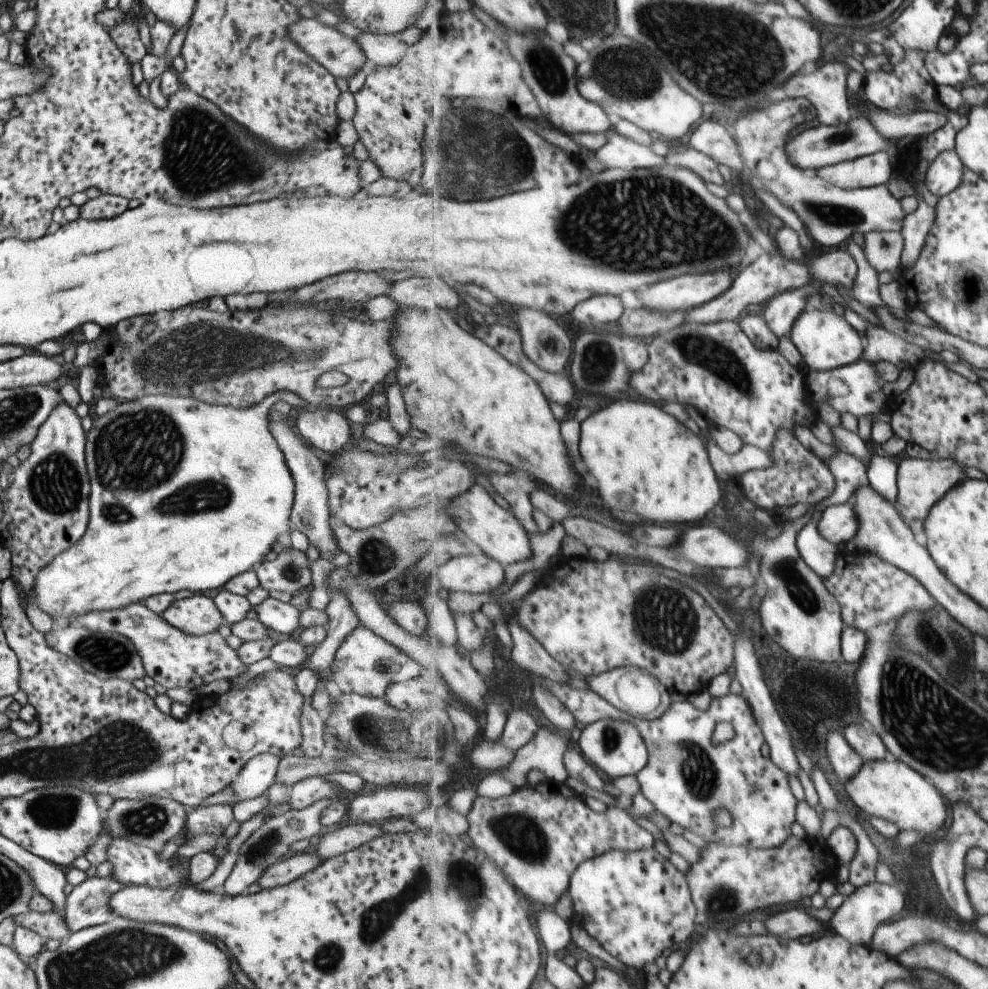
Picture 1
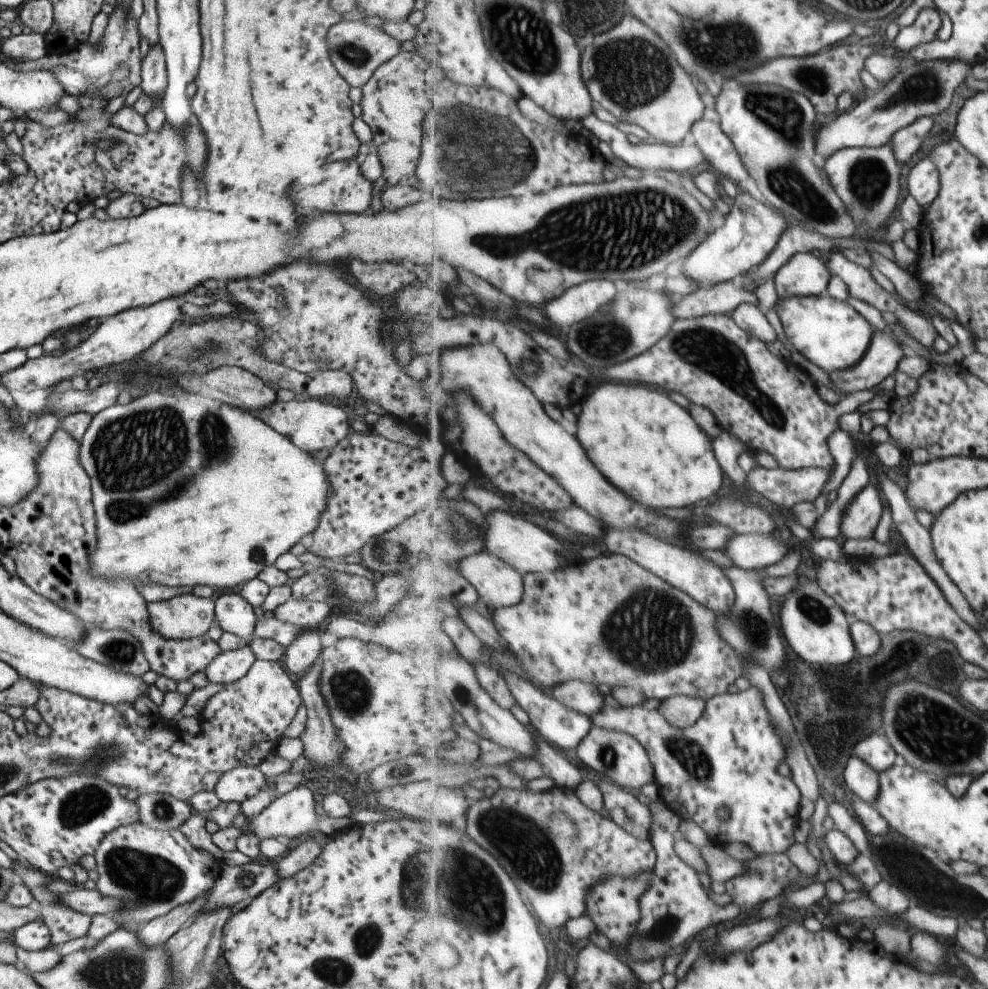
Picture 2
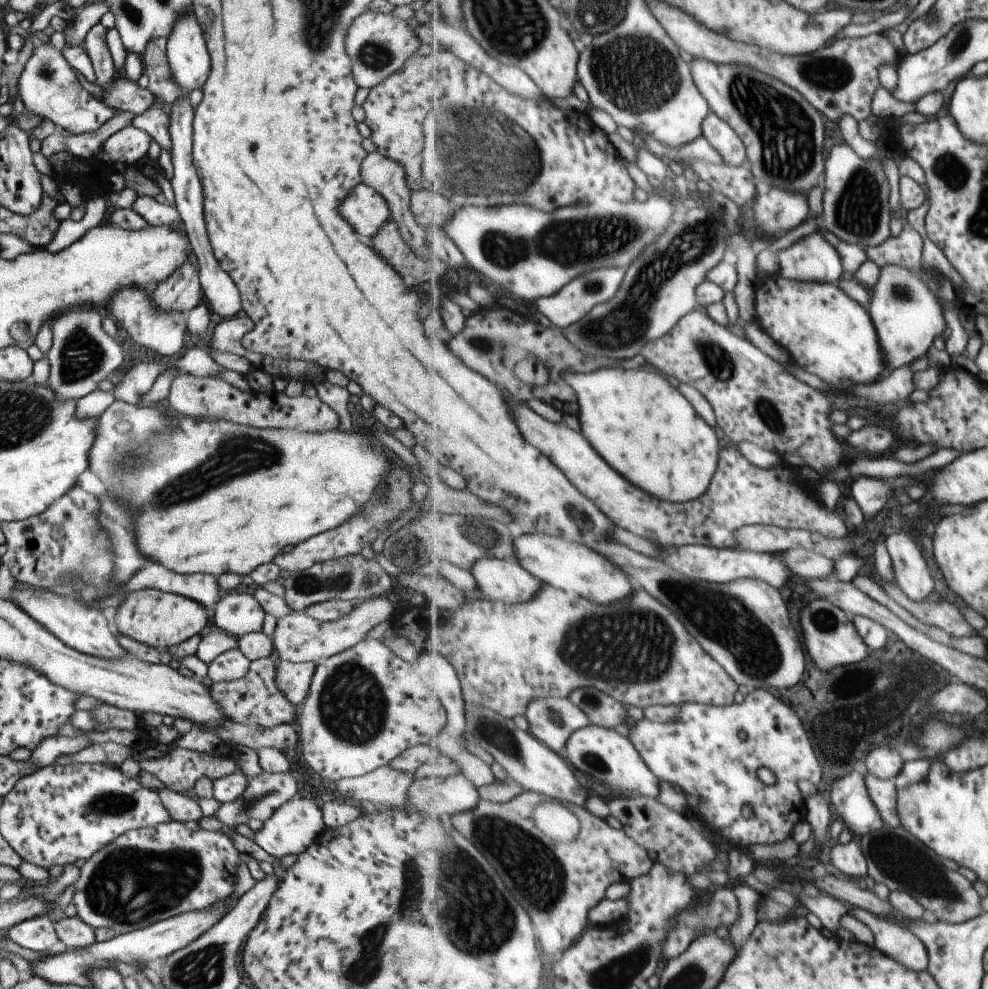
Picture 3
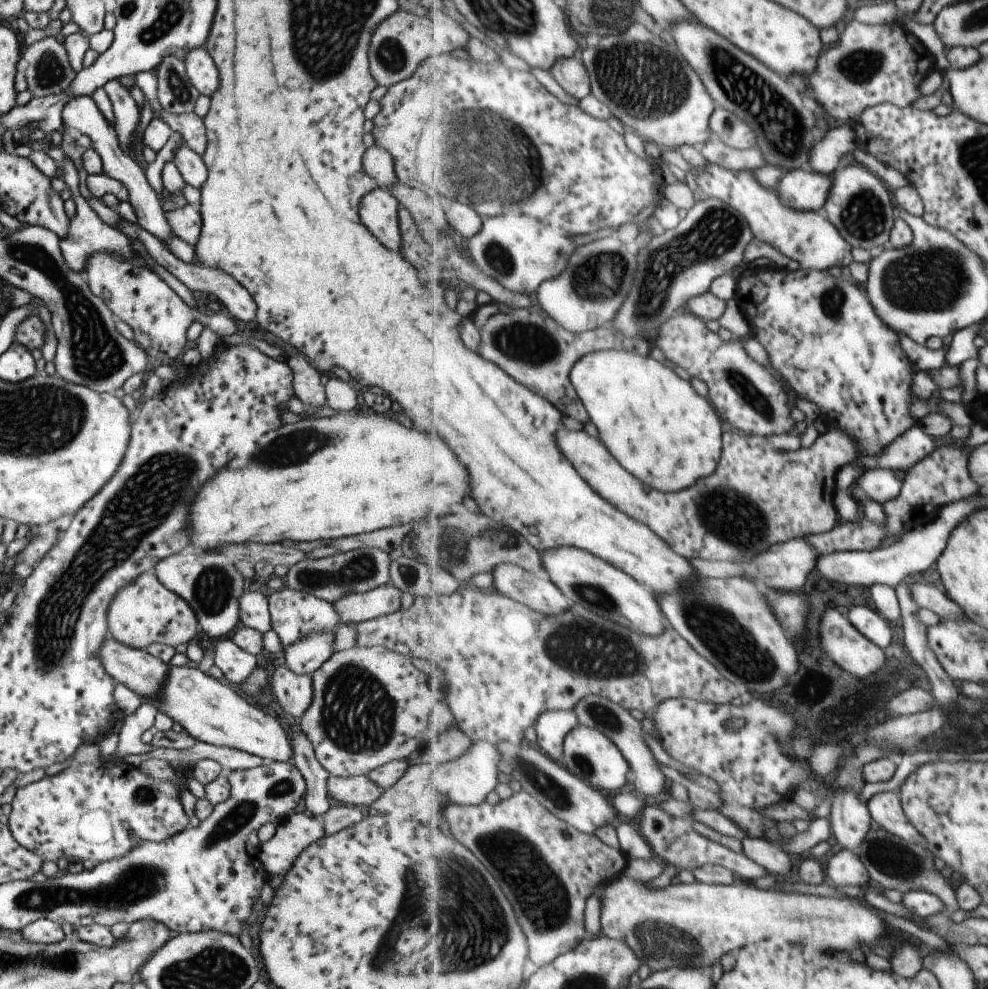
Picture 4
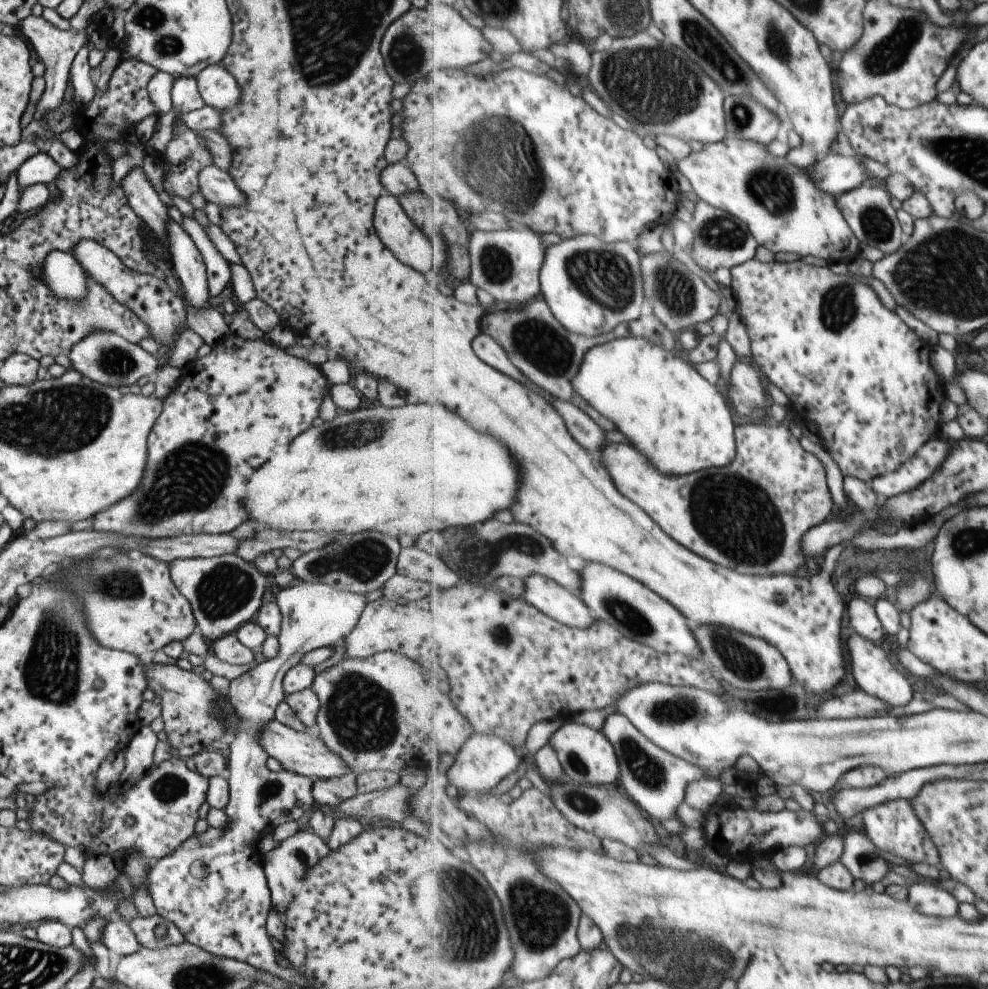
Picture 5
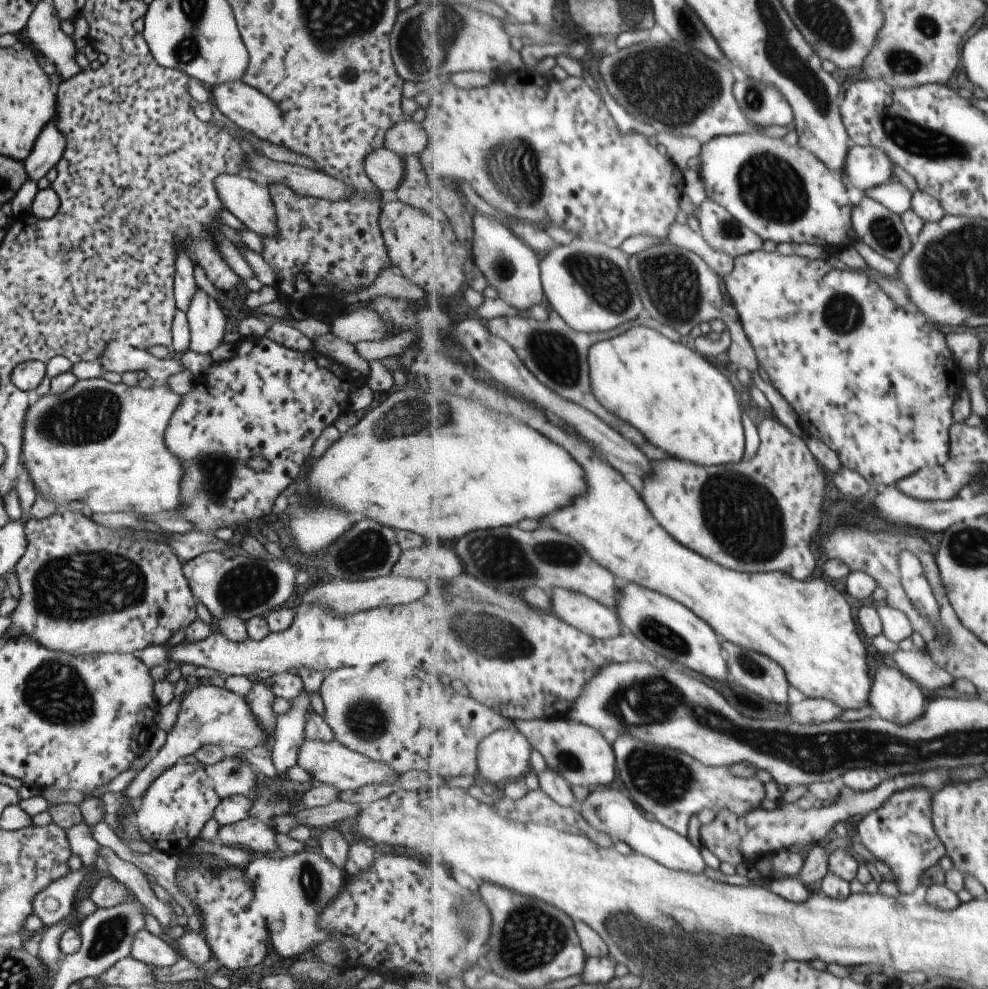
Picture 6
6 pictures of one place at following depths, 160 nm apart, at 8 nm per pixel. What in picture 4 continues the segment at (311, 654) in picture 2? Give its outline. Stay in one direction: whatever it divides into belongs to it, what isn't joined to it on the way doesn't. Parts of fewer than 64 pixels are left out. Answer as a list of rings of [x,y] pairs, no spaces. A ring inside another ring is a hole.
[[[281,661],[271,672],[270,689],[275,696],[276,709],[291,714],[293,718],[300,718],[312,699],[310,675],[295,674]]]

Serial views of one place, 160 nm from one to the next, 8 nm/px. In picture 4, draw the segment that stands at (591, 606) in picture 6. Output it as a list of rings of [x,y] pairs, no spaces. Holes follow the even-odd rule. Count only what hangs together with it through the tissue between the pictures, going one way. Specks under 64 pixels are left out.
[[[511,563],[496,566],[491,572],[496,590],[513,600],[548,615],[558,615],[570,608],[572,603],[551,579],[541,580],[527,569]]]

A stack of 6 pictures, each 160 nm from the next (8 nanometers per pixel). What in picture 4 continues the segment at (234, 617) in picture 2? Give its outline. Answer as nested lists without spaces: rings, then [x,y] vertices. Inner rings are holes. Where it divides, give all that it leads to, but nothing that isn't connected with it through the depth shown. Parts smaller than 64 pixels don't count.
[[[246,590],[240,596],[237,616],[239,625],[256,630],[259,634],[265,634],[272,628],[266,596],[259,592]]]

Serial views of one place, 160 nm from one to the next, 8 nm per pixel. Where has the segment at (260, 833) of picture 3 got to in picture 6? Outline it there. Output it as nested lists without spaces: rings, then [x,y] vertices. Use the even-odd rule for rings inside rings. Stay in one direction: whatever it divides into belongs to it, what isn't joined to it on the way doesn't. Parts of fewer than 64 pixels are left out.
[[[308,849],[288,855],[263,855],[261,858],[251,860],[245,866],[245,878],[254,886],[254,891],[261,898],[261,912],[264,916],[264,923],[271,946],[275,952],[283,958],[294,958],[298,954],[305,953],[305,950],[311,948],[311,944],[321,942],[329,938],[320,928],[318,920],[320,912],[324,909],[325,903],[338,893],[338,888],[345,881],[345,873],[339,867],[336,867],[331,861],[321,856],[319,853],[311,852]]]

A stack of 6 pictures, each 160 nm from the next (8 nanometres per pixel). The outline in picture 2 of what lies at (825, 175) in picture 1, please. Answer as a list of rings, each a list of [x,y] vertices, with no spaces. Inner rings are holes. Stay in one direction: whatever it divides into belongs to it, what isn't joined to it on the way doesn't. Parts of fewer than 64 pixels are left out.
[[[892,140],[885,147],[854,147],[842,149],[825,159],[826,172],[836,192],[848,204],[849,211],[860,226],[860,232],[878,230],[899,202],[901,168],[894,154]]]

